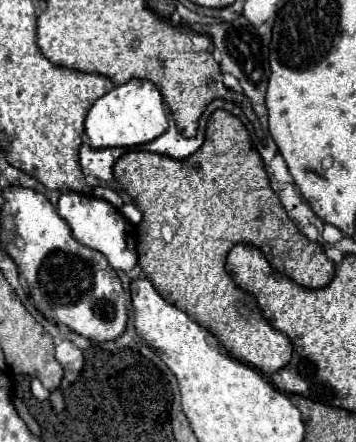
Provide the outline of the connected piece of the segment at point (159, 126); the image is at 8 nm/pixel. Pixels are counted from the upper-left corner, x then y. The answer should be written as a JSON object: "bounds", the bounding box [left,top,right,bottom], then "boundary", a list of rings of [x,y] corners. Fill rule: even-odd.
{"bounds":[85,79,167,149],"boundary":[[[131,79],[117,85],[89,109],[85,119],[85,133],[89,137],[91,149],[113,149],[113,147],[133,147],[153,141],[167,131],[167,115],[163,109],[163,99],[157,87],[145,79]]]}

